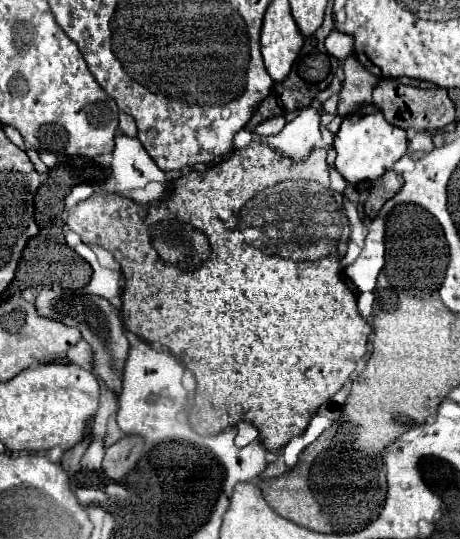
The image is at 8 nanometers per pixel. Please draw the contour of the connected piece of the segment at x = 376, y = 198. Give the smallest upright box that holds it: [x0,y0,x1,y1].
[364,170,402,218]

